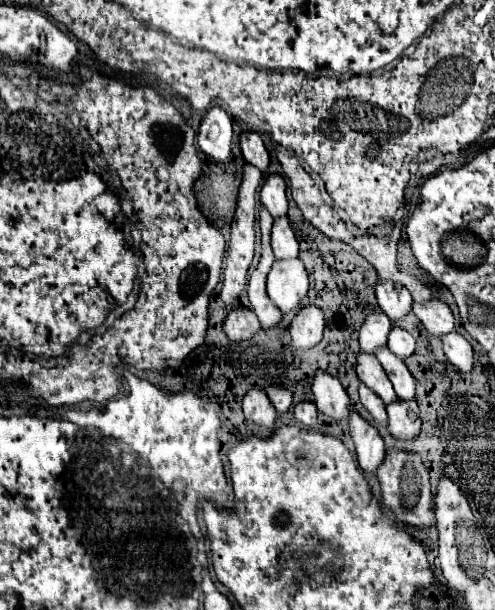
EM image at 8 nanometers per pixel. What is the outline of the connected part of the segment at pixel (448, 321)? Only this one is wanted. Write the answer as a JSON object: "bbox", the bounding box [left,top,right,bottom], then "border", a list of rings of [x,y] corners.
{"bbox":[412,300,456,338],"border":[[[430,300],[430,302],[414,302],[412,312],[418,316],[418,320],[424,324],[428,336],[442,338],[448,332],[456,332],[454,316],[442,300]]]}

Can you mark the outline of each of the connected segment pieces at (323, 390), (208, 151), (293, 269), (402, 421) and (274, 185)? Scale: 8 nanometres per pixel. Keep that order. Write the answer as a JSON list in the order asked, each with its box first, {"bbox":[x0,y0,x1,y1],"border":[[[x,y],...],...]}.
[{"bbox":[312,372,352,422],"border":[[[316,372],[312,392],[316,398],[314,404],[318,406],[320,414],[326,414],[336,422],[346,420],[350,416],[350,410],[352,410],[350,398],[342,388],[342,384],[328,372]]]},{"bbox":[198,108,232,162],"border":[[[212,108],[204,116],[198,132],[200,150],[214,162],[226,162],[232,152],[232,120],[222,108]]]},{"bbox":[268,260,308,314],"border":[[[276,260],[268,274],[268,296],[280,308],[282,314],[296,312],[302,298],[308,292],[308,274],[304,262],[296,260]]]},{"bbox":[388,400,420,442],"border":[[[398,400],[388,408],[388,430],[396,442],[414,442],[420,434],[420,416],[414,402]]]},{"bbox":[260,176,288,218],"border":[[[268,176],[262,190],[260,190],[260,200],[262,206],[270,212],[272,218],[286,216],[288,210],[288,200],[286,200],[286,184],[282,176]]]}]

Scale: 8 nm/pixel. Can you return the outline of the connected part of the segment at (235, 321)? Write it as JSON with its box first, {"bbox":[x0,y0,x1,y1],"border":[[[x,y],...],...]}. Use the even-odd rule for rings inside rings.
{"bbox":[224,308,260,342],"border":[[[248,308],[232,310],[224,320],[224,332],[232,342],[252,340],[260,332],[260,322]]]}

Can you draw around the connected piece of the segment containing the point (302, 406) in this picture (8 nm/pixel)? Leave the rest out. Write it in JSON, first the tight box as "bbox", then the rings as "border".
{"bbox":[294,402,318,428],"border":[[[300,402],[294,406],[294,418],[304,426],[304,428],[314,428],[318,424],[318,412],[312,402]]]}

